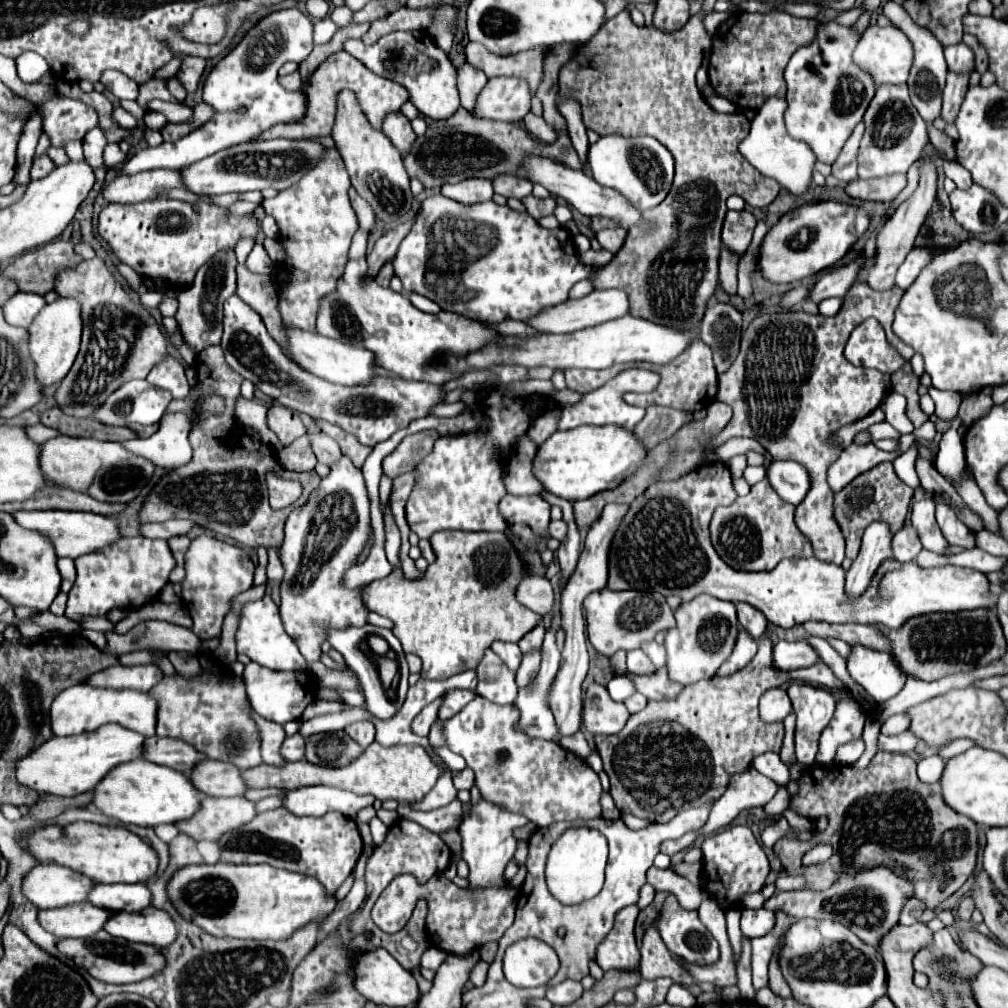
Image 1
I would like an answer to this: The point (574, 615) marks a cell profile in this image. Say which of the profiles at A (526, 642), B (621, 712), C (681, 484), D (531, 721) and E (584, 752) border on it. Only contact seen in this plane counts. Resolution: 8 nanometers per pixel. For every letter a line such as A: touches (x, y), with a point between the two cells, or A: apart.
A: apart
B: touches (580, 714)
C: touches (610, 544)
D: touches (548, 697)
E: touches (568, 736)

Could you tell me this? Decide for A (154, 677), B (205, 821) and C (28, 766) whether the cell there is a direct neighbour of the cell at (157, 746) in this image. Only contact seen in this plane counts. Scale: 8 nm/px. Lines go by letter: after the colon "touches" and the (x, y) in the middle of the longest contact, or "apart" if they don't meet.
A: apart
B: apart
C: touches (144, 747)

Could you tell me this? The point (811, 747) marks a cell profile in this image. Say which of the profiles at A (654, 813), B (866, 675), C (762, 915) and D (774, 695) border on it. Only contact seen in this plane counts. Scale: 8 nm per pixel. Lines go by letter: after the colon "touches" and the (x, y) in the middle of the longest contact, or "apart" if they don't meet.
A: touches (814, 685)
B: apart
C: apart
D: touches (789, 698)

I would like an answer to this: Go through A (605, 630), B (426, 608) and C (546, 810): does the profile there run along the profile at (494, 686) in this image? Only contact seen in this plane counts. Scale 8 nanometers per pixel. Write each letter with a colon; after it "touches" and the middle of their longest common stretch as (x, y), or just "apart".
A: apart
B: touches (482, 658)
C: touches (494, 702)

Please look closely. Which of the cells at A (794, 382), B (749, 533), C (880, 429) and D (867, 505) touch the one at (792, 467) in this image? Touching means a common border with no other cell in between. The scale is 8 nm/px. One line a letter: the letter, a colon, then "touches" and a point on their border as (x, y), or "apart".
A: touches (805, 468)
B: touches (779, 494)
C: apart
D: apart

